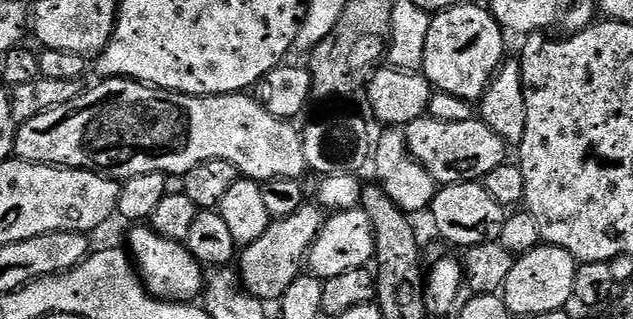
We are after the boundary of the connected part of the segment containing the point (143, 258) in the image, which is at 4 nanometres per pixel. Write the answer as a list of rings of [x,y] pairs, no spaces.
[[[152,226],[133,228],[129,232],[128,251],[146,291],[156,300],[193,302],[202,295],[203,265],[189,253],[182,241],[161,236]]]

